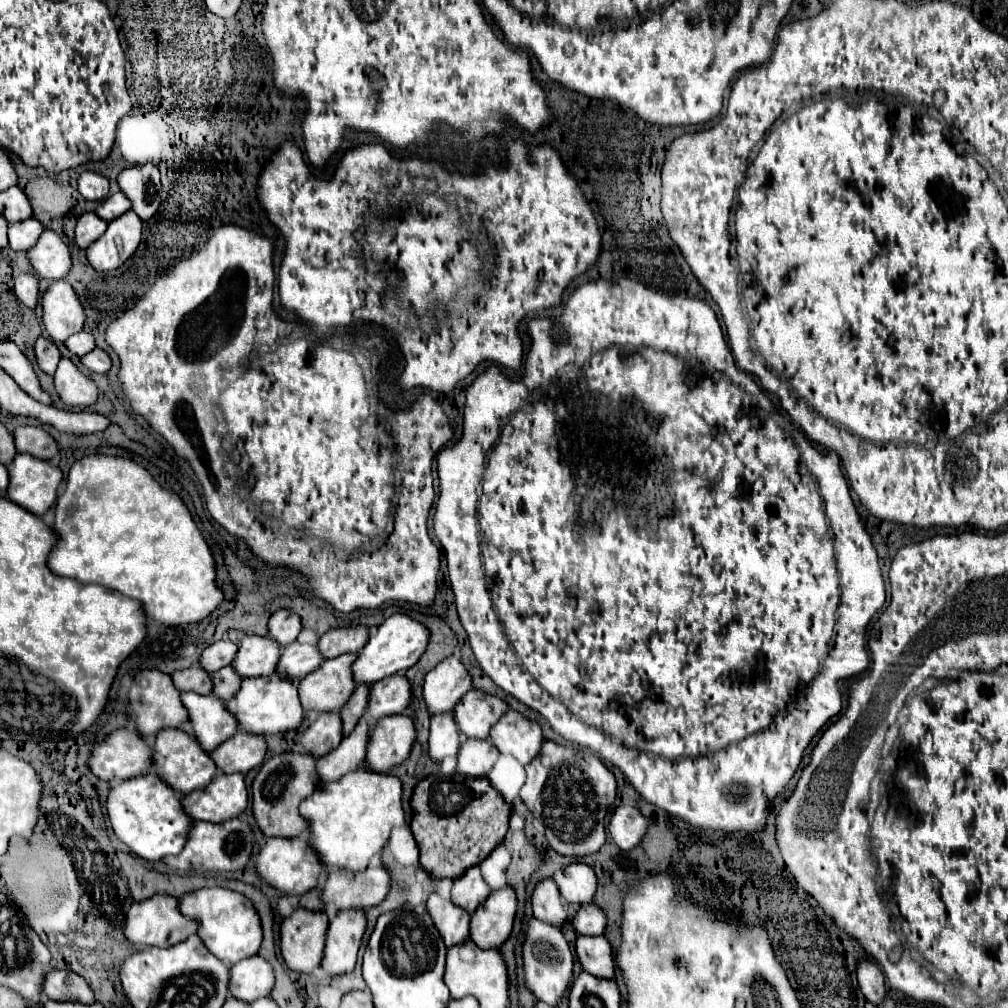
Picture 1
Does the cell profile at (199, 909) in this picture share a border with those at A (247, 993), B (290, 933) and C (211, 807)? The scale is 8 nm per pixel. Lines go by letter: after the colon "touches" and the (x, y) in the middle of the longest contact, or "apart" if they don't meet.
A: touches (244, 959)
B: apart
C: apart

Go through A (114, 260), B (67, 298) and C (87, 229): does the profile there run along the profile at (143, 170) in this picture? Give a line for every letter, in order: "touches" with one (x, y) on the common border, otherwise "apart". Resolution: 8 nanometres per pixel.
A: touches (137, 214)
B: apart
C: apart

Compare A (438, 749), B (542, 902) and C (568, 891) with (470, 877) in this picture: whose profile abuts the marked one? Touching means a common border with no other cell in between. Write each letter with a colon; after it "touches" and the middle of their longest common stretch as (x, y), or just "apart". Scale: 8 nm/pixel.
A: apart
B: apart
C: apart

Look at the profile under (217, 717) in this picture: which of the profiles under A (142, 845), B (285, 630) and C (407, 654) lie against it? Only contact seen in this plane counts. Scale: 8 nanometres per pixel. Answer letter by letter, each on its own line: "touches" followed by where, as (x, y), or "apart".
A: apart
B: apart
C: apart

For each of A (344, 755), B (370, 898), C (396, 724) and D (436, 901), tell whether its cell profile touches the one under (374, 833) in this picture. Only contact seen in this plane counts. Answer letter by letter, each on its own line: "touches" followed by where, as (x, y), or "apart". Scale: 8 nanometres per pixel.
A: touches (344, 775)
B: touches (352, 871)
C: touches (374, 769)
D: apart

